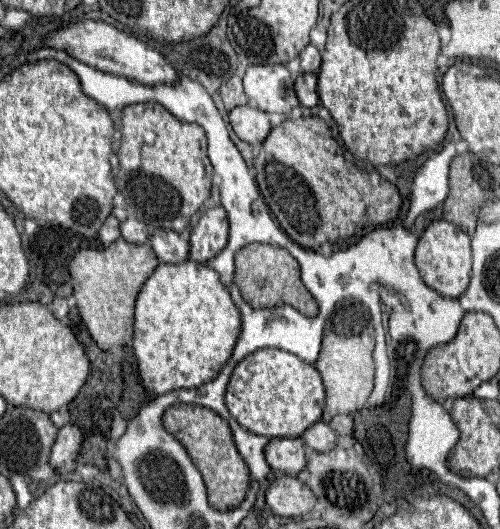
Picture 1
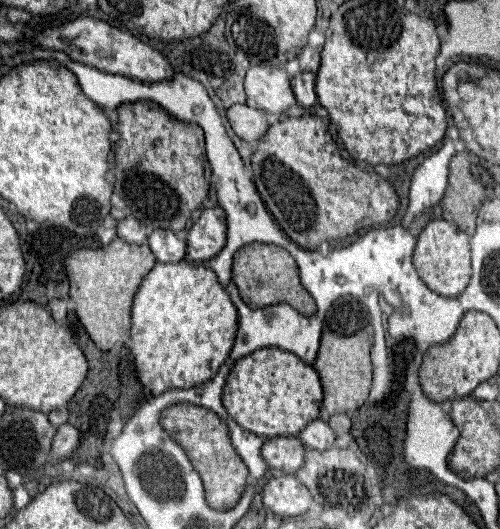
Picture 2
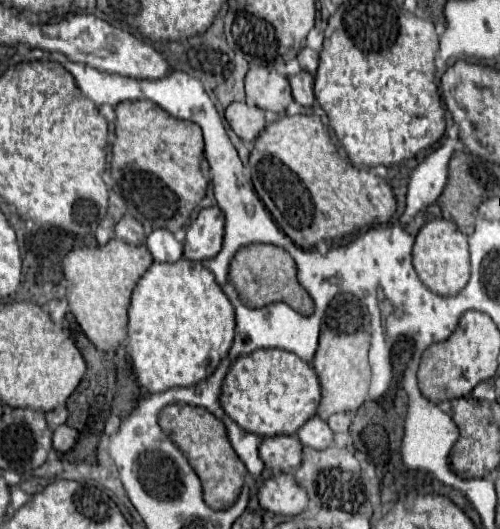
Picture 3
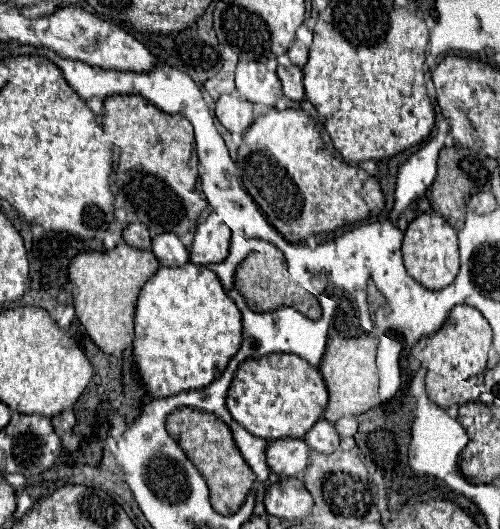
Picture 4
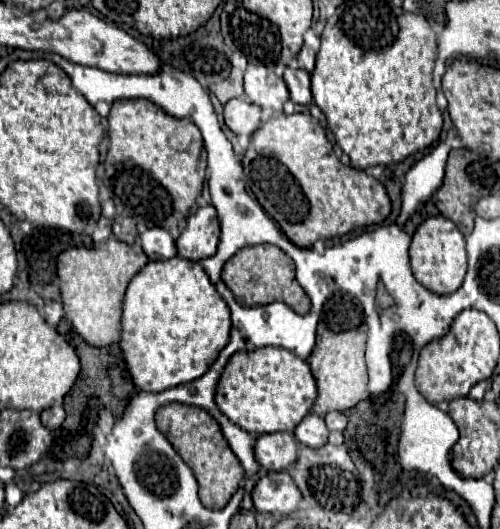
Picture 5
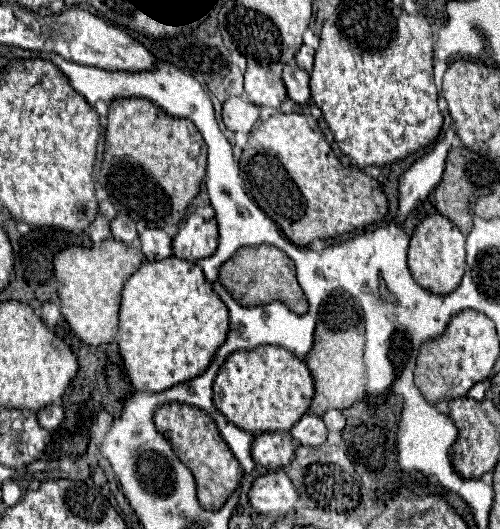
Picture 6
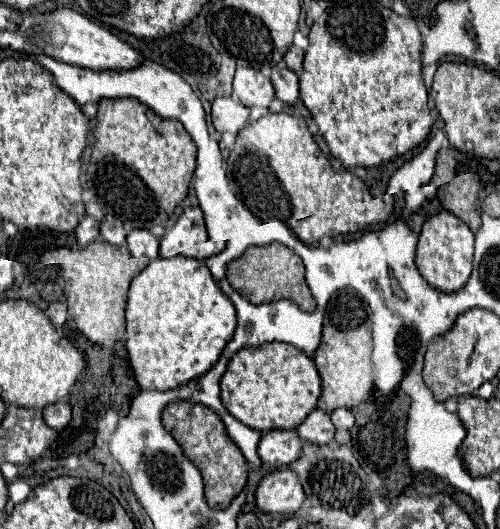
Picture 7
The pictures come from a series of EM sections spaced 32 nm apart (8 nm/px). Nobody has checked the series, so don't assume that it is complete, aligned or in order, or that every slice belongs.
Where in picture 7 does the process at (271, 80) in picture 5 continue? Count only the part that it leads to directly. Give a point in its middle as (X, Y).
(250, 85)

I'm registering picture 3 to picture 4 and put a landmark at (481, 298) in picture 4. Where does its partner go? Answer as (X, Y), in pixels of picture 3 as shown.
(490, 303)

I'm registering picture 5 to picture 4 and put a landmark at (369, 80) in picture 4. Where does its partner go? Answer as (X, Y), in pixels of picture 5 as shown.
(378, 85)

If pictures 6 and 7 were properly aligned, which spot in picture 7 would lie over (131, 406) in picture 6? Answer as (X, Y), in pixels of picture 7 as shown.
(141, 405)

